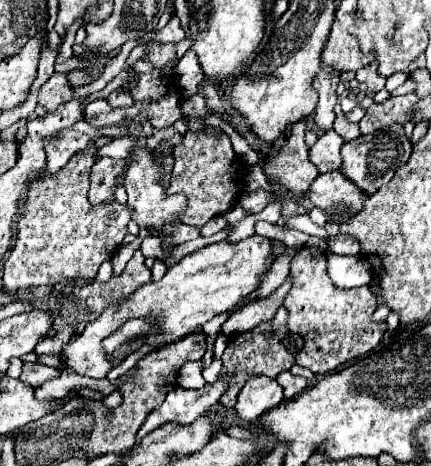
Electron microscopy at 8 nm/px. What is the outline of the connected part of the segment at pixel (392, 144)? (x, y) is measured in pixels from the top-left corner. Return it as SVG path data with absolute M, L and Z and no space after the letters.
M394 123L372 135L360 135L358 139L346 141L342 145L342 159L344 159L342 171L344 171L344 175L348 175L348 179L354 179L360 189L364 189L364 191L368 191L368 195L372 195L374 191L378 191L384 183L388 183L392 179L392 175L398 171L398 167L408 161L410 153L412 153L412 141L404 135L404 127Z

